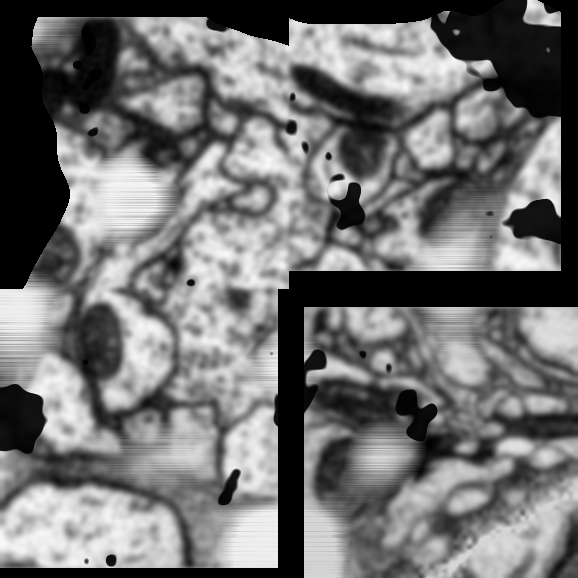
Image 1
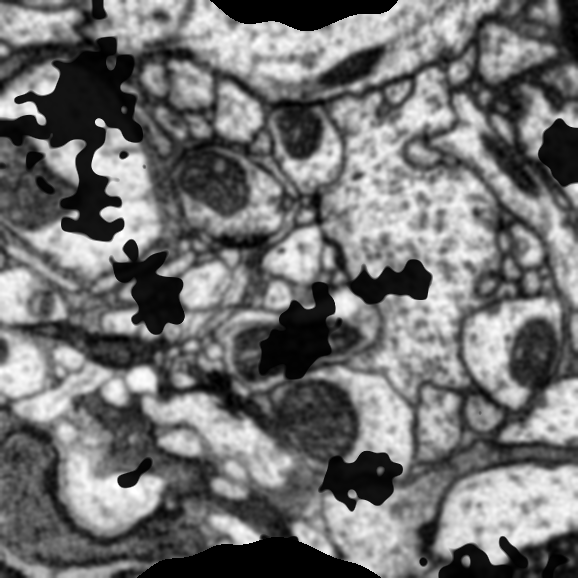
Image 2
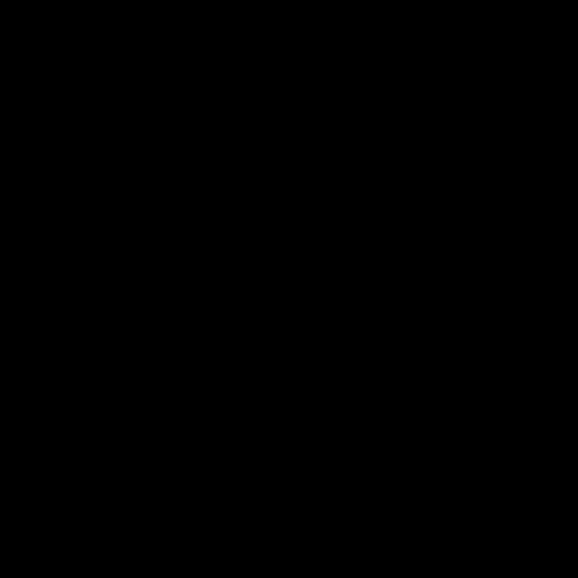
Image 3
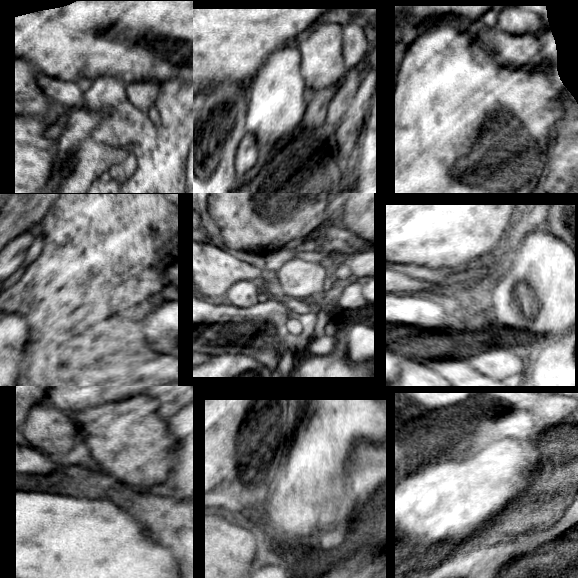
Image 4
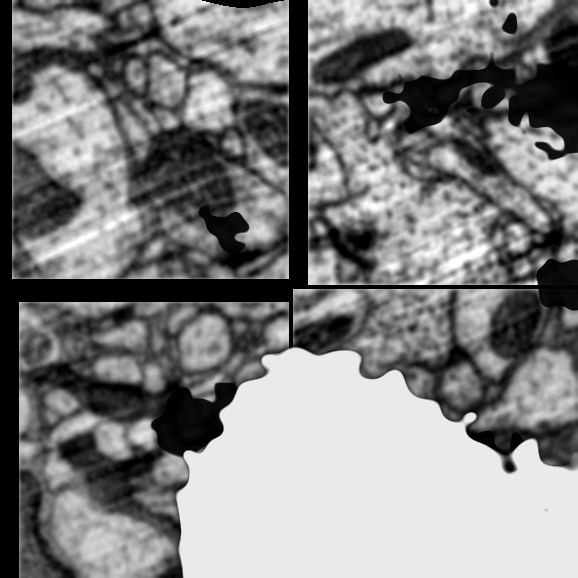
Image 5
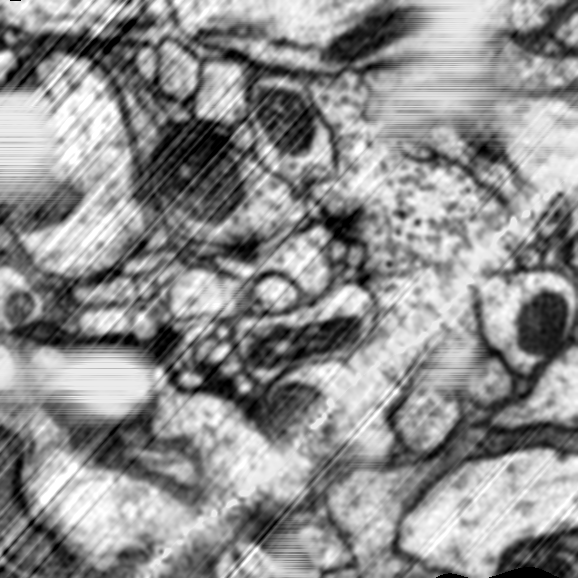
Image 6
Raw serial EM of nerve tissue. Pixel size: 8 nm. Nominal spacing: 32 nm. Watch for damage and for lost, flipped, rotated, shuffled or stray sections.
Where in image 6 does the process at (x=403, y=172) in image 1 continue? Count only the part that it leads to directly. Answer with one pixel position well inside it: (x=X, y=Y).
(x=241, y=137)

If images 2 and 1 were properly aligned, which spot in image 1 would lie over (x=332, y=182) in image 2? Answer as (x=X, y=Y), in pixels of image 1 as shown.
(x=316, y=198)

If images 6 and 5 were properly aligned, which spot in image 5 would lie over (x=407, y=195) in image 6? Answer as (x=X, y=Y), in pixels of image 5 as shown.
(x=416, y=212)

